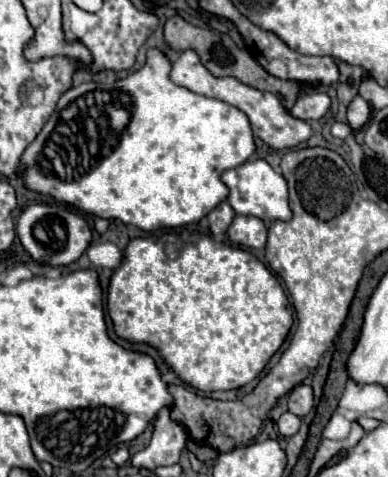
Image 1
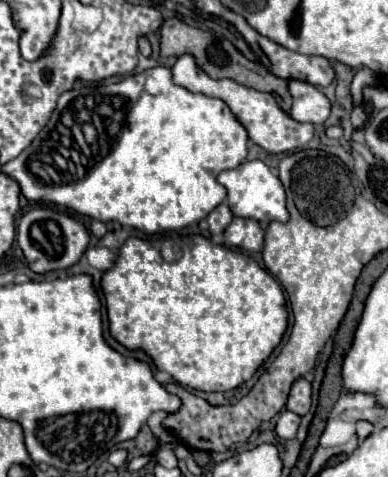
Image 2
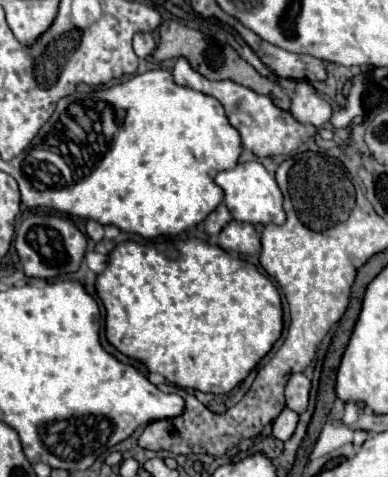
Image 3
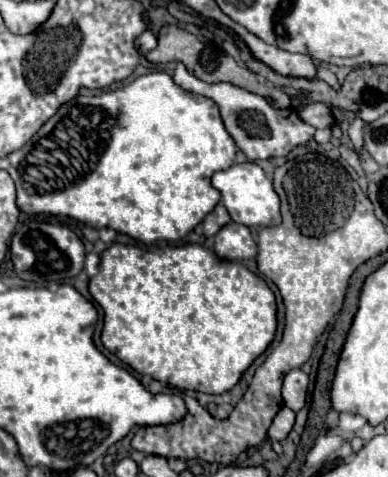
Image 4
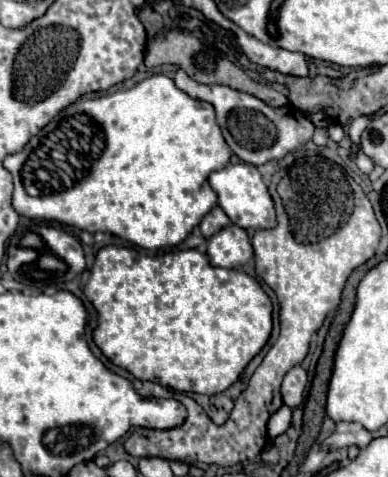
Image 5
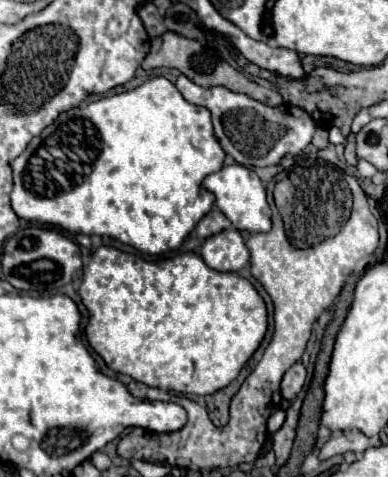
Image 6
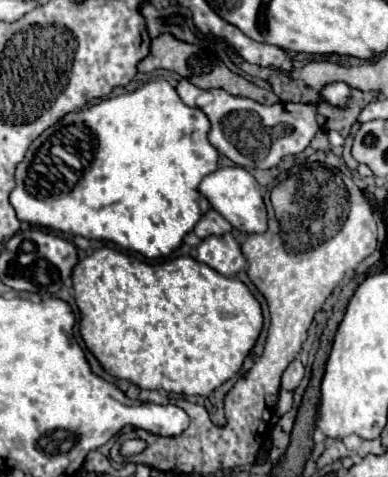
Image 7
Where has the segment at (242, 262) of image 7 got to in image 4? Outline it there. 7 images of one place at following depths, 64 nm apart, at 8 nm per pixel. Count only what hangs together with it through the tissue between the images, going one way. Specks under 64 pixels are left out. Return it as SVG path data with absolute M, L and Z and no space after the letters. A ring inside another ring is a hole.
M230 222L216 234L212 250L220 260L242 262L256 256L256 240L248 226Z

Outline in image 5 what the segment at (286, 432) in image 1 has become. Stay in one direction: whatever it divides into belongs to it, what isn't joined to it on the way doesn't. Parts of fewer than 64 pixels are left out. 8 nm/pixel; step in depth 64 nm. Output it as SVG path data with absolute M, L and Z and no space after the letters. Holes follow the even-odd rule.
M282 406L278 412L274 412L268 420L268 436L276 438L282 432L286 432L286 428L290 426L290 418L292 418L292 410L288 406Z

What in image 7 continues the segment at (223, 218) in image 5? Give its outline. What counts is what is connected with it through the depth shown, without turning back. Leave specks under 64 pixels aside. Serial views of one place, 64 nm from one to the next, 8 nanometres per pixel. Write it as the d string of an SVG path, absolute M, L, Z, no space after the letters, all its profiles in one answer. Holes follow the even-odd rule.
M208 210L202 220L194 226L194 234L198 238L206 238L206 236L222 236L226 232L230 232L232 226L216 212L216 210Z

